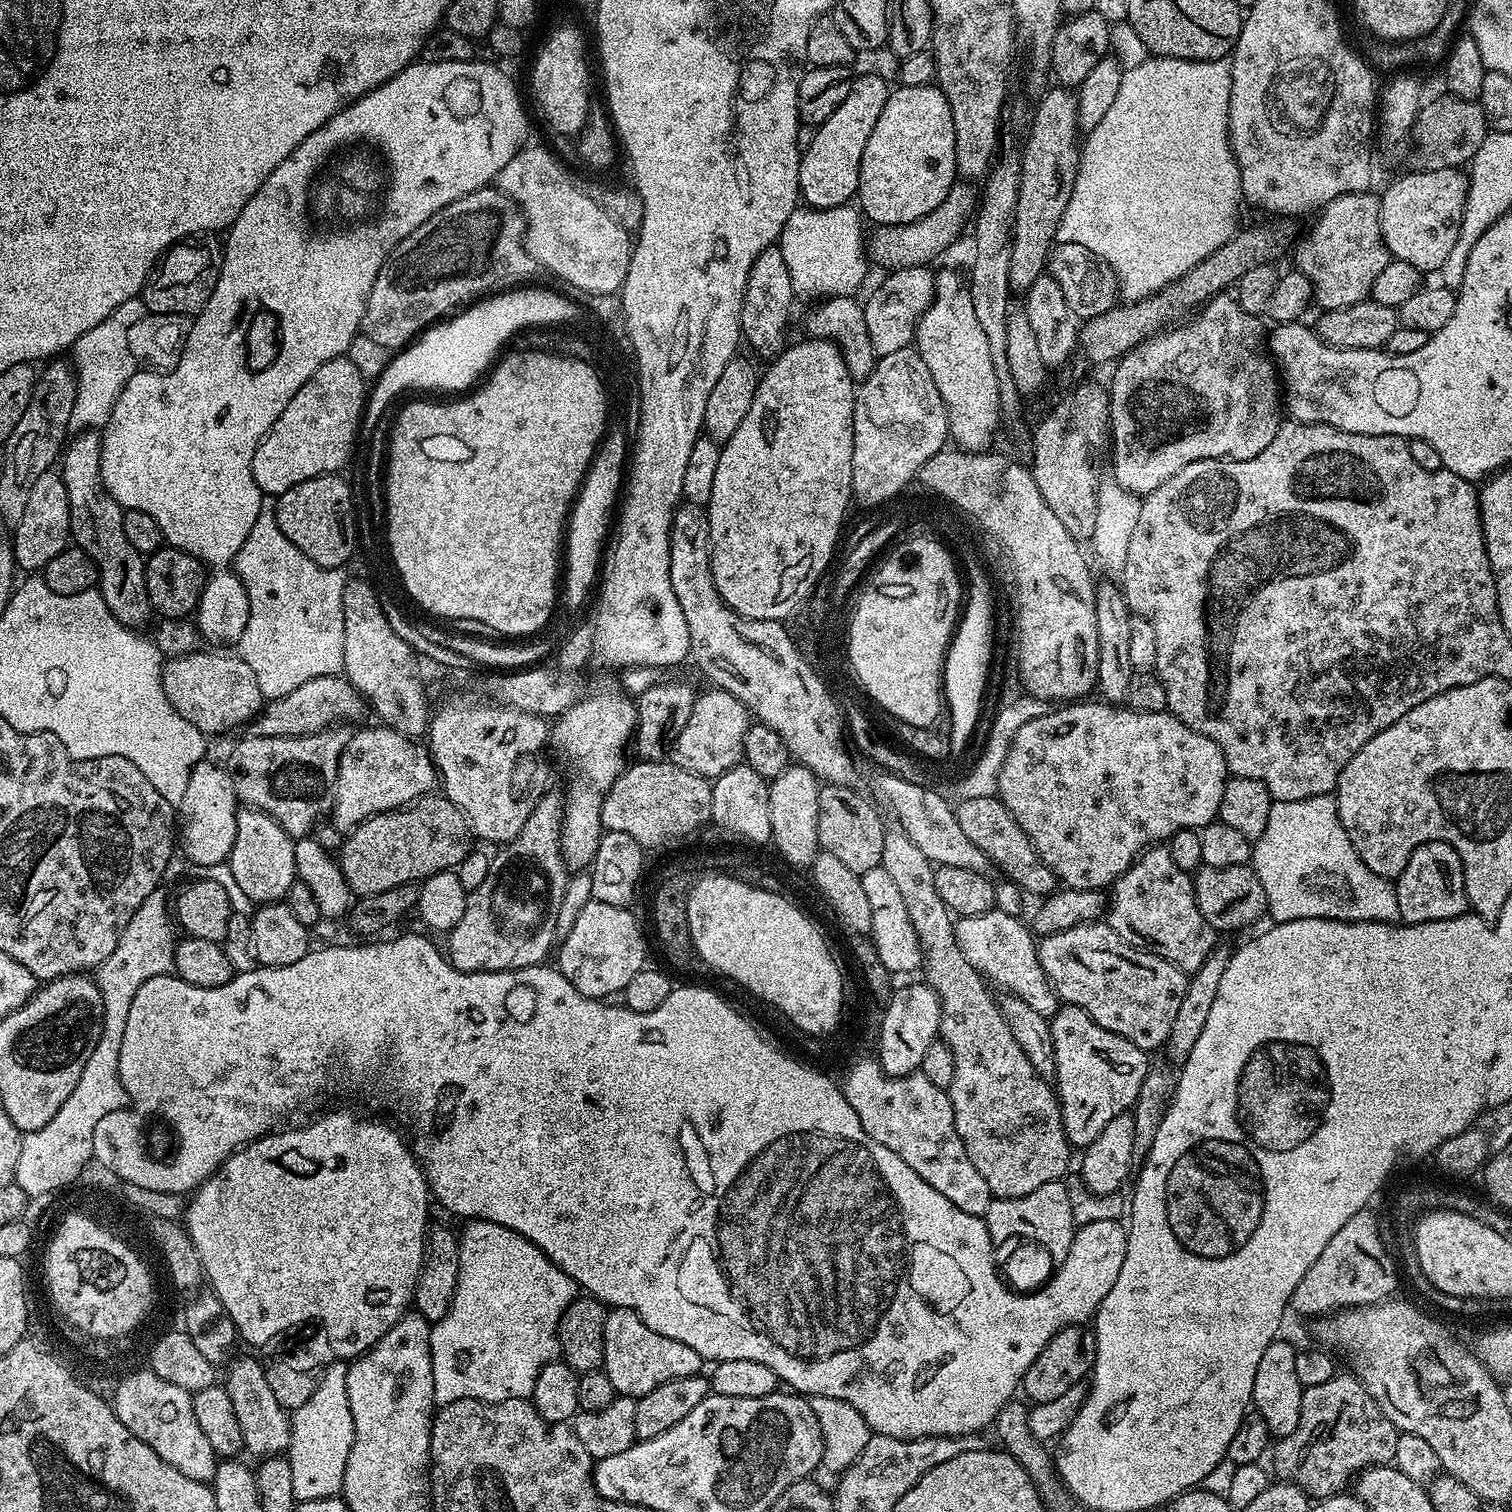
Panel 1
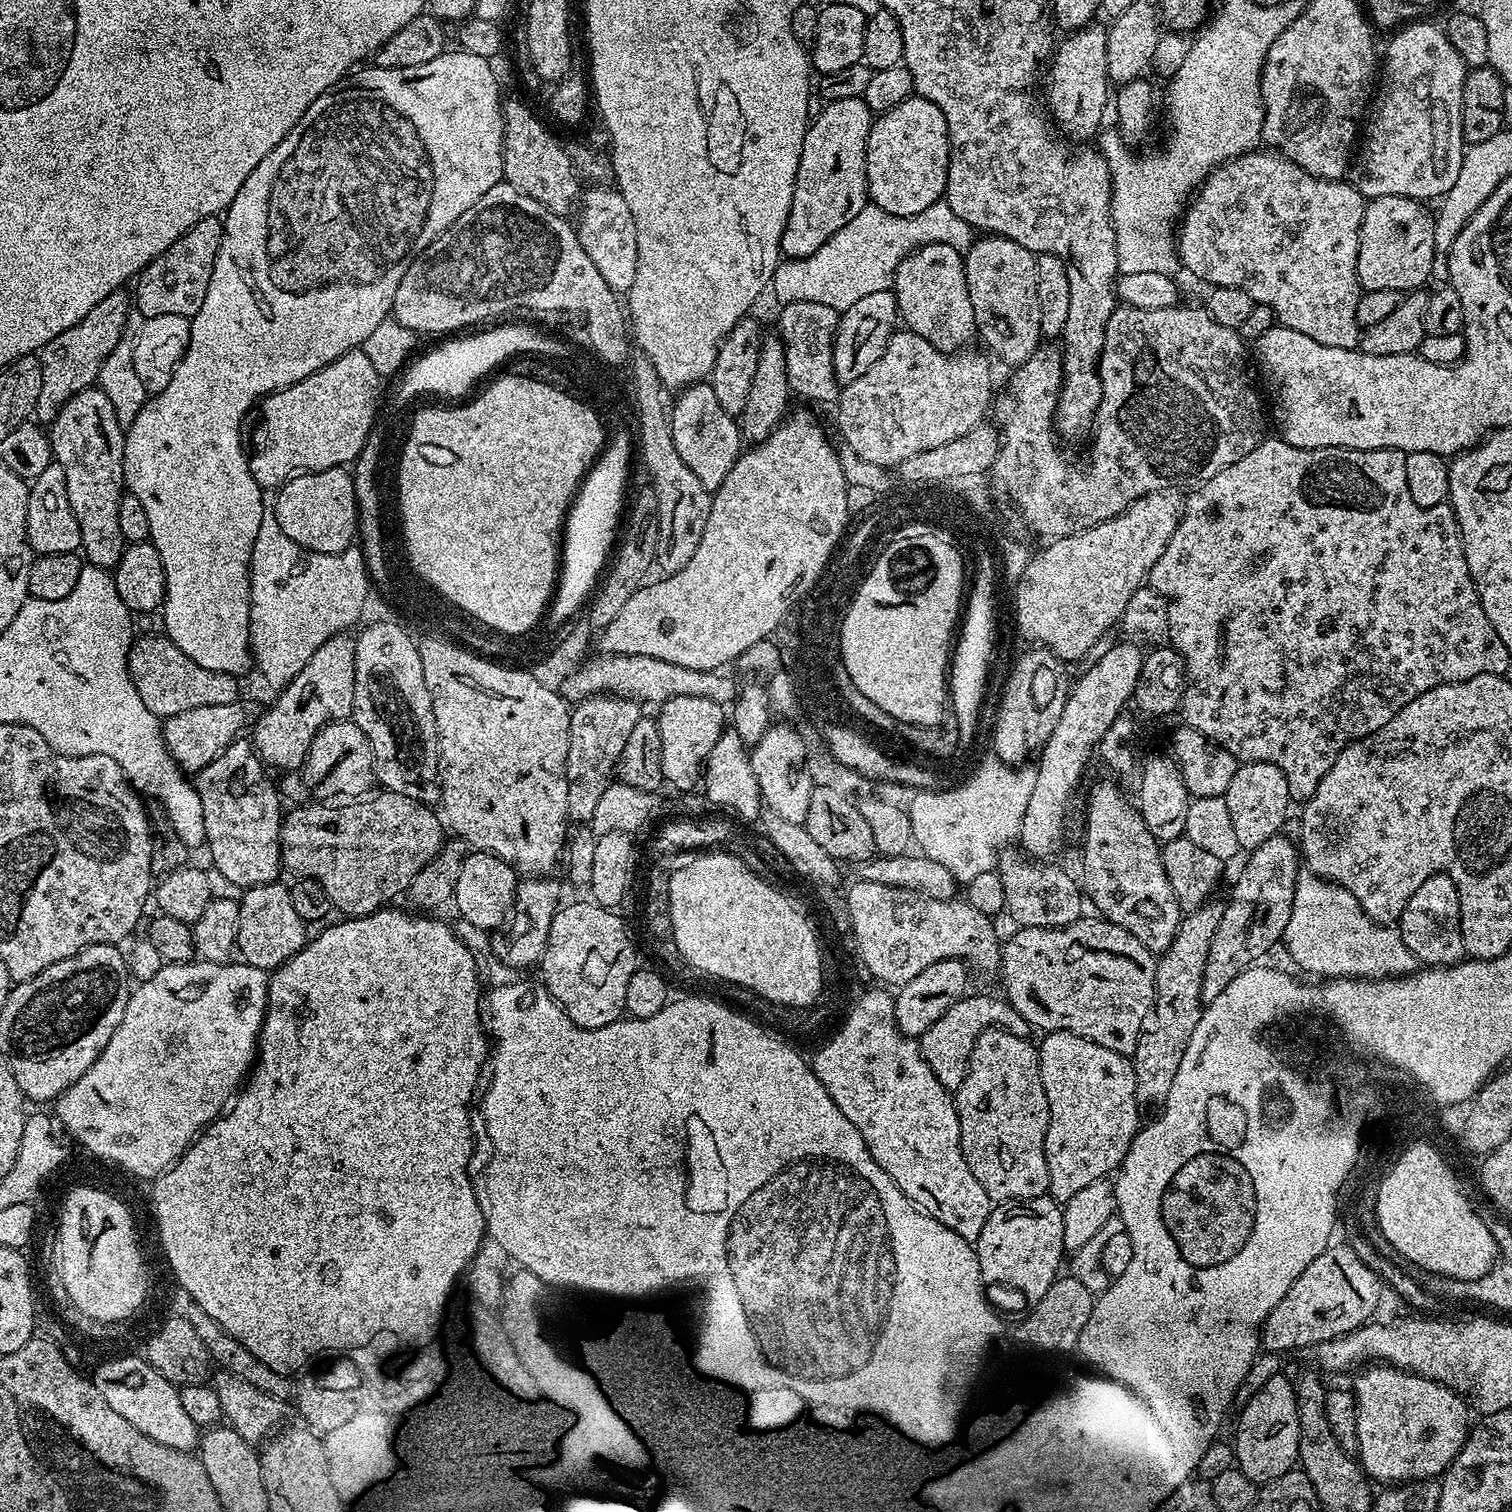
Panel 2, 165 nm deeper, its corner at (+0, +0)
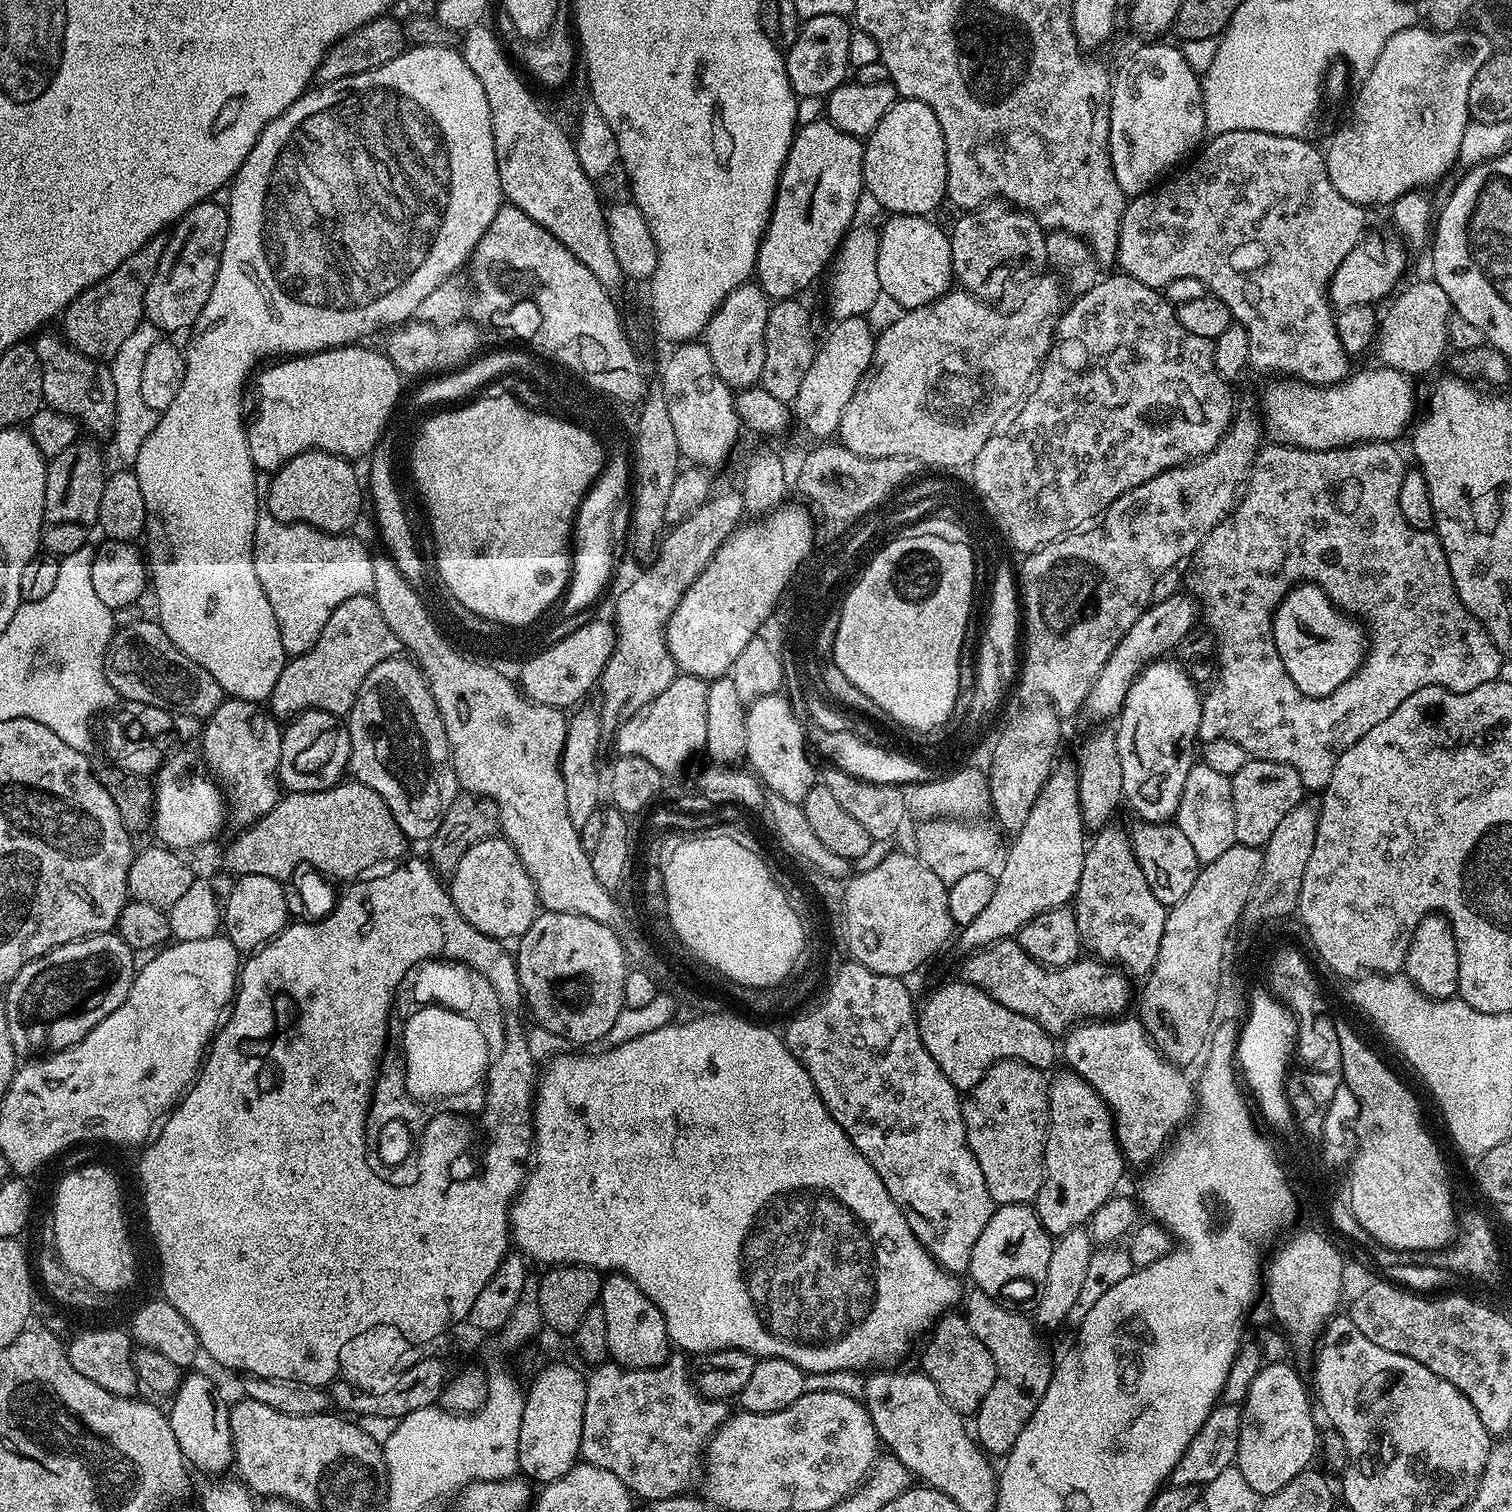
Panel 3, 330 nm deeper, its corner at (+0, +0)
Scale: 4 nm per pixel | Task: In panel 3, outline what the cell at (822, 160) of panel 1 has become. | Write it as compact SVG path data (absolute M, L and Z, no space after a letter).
M821 118L809 124L799 125L796 136L788 151L784 169L780 172L780 181L776 191L776 201L772 215L768 217L768 229L760 240L760 249L756 259L755 279L760 288L773 301L795 297L796 292L808 288L820 276L820 271L829 267L835 257L841 241L853 227L856 207L864 192L864 144L861 137L851 136L827 118Z

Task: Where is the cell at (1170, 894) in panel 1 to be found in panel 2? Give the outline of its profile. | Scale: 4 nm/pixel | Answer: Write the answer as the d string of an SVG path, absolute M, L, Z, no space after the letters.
M1107 778L1108 780L1100 780L1092 789L1088 792L1088 813L1084 816L1084 880L1082 876L1082 892L1088 900L1092 903L1091 911L1095 915L1100 916L1103 920L1109 920L1110 922L1118 922L1119 924L1125 924L1130 930L1134 930L1137 936L1156 953L1157 957L1166 958L1175 951L1177 945L1180 944L1183 939L1184 932L1187 931L1187 926L1190 922L1190 913L1186 905L1182 902L1182 896L1178 894L1178 888L1170 883L1170 878L1166 876L1166 866L1162 864L1162 858L1160 857L1160 850L1162 847L1161 841L1154 838L1154 834L1150 832L1147 826L1142 823L1139 812L1131 803L1128 804L1120 797L1122 788L1115 779Z

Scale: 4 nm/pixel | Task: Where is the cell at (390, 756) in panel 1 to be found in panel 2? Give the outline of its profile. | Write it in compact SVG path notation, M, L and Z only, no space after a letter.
M351 718L327 724L310 742L308 756L303 762L304 784L316 798L360 798L374 784L374 761L366 734Z

